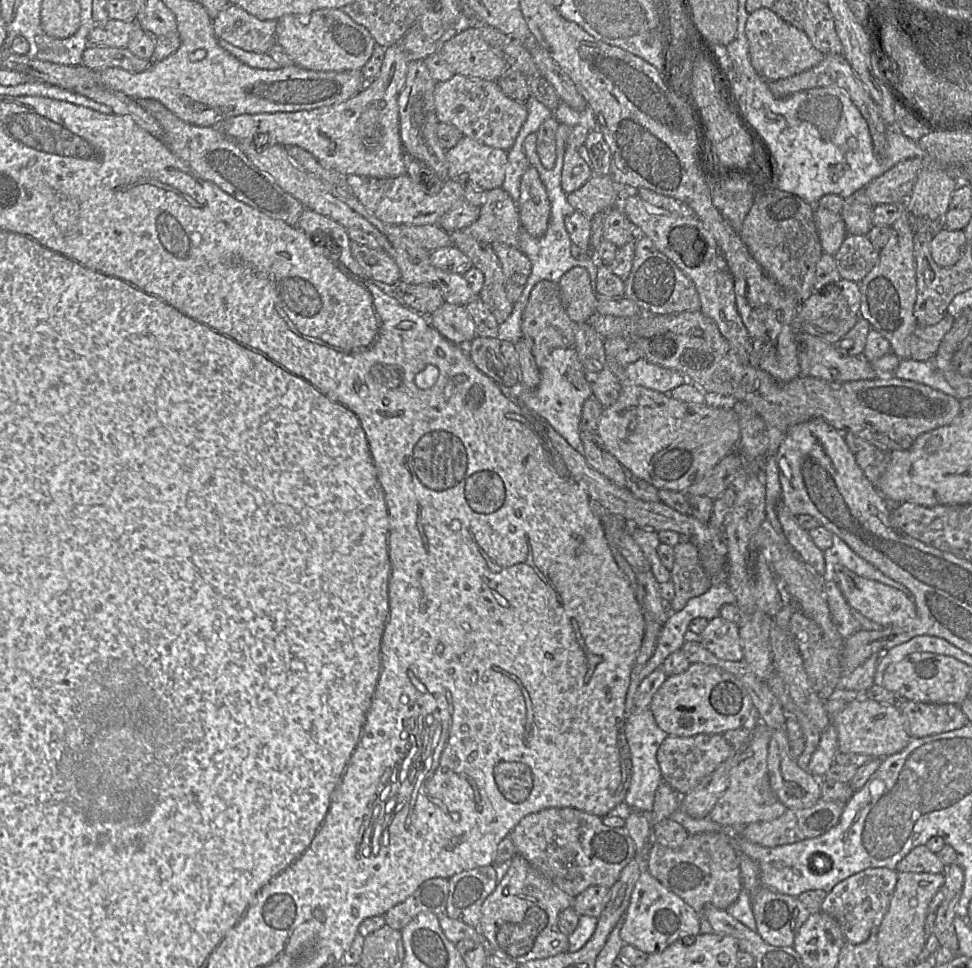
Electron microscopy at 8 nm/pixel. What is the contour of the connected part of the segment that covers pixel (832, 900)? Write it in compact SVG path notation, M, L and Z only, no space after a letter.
M871 868L856 873L845 880L836 884L821 904L820 910L833 917L841 926L845 940L853 944L859 944L868 939L871 933L876 933L877 929L885 916L891 898L893 896L898 872L887 868Z

